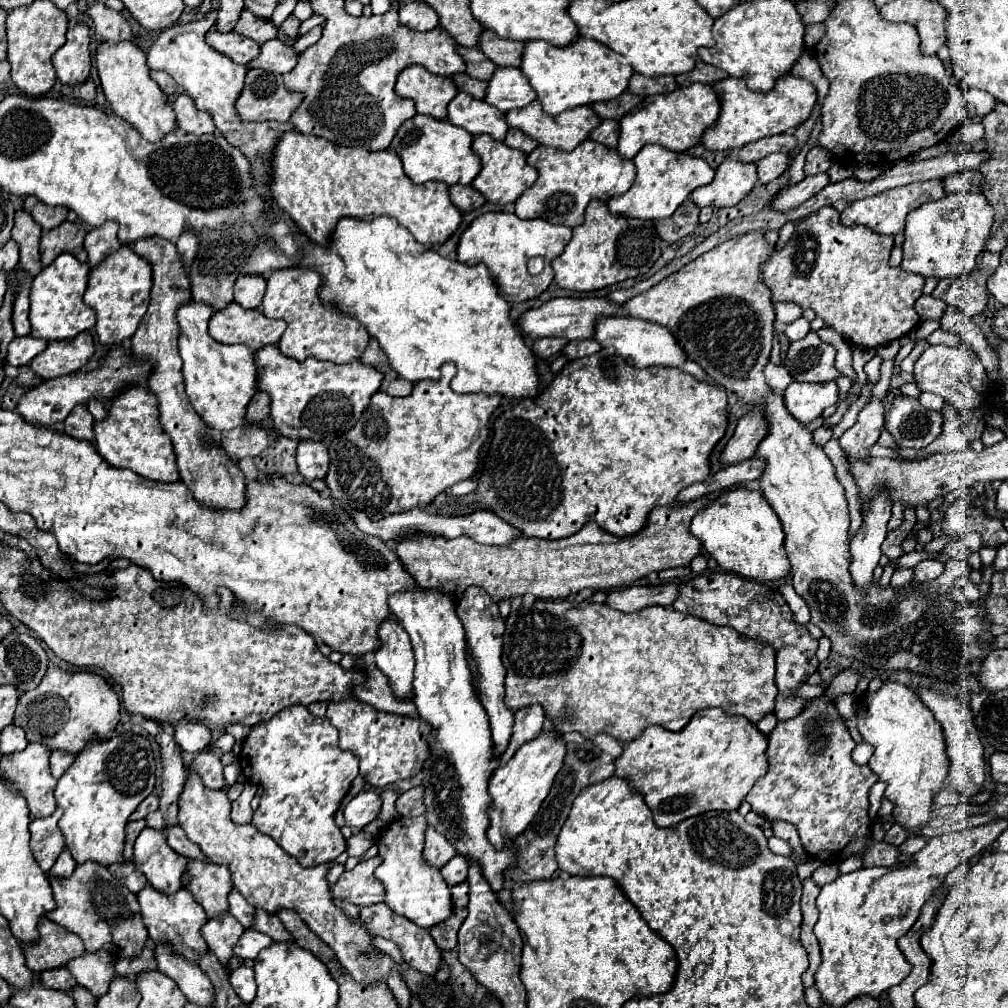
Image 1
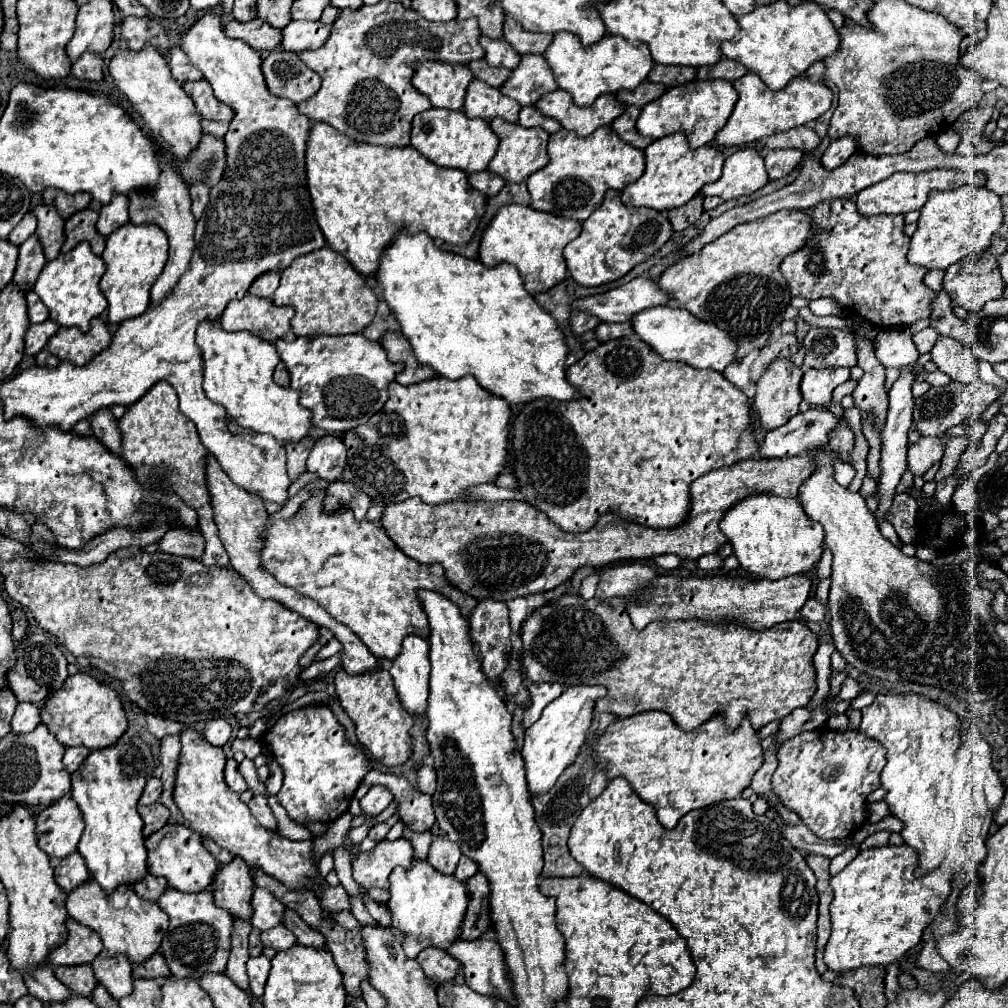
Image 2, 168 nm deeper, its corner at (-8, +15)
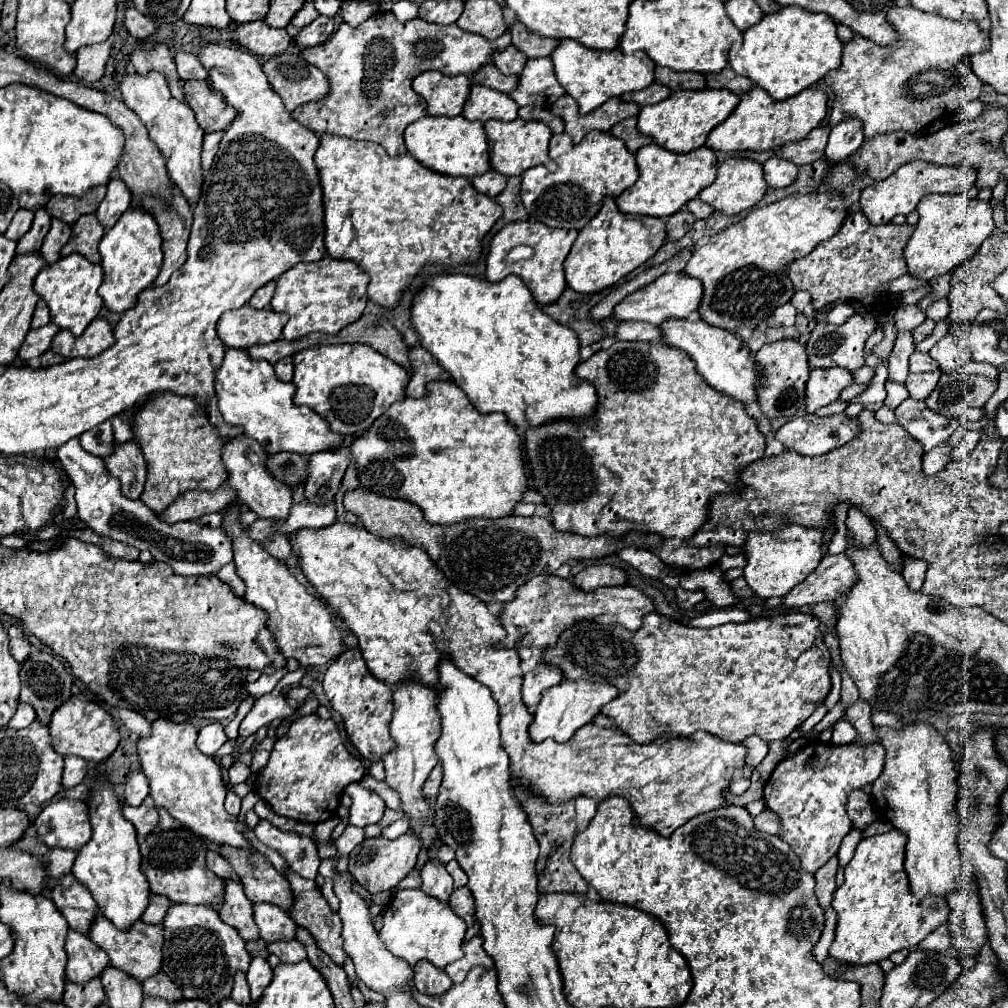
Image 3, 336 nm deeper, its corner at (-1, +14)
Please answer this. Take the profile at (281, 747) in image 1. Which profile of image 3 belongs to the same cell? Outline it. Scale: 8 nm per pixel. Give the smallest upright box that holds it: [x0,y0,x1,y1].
[255,713,365,825]

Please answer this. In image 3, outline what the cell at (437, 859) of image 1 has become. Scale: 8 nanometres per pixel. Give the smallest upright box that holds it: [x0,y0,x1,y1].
[421,861,453,901]

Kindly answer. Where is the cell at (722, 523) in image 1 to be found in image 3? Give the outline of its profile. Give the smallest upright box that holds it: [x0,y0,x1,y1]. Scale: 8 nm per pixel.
[745,525,823,599]

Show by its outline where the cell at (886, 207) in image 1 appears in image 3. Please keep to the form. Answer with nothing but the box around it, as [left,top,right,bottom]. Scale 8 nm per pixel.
[859,161,977,225]

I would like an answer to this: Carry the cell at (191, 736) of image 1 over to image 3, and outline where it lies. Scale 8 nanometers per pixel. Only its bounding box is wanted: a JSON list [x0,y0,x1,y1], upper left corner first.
[197,723,227,757]

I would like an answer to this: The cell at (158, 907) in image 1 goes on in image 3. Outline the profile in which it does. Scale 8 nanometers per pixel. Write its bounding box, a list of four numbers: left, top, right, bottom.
[163,905,251,1005]

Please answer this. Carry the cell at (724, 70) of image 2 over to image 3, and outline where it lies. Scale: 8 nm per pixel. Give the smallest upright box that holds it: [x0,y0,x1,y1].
[705,67,753,95]

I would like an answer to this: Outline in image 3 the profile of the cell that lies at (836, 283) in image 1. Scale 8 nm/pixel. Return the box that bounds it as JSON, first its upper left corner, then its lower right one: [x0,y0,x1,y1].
[789,211,913,309]

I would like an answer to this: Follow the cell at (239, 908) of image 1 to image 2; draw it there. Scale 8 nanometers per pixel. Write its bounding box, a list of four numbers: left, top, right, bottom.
[250,888,284,930]

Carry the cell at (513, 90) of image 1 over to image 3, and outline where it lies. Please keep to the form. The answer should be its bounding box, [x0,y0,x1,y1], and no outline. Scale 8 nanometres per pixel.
[509,57,565,107]

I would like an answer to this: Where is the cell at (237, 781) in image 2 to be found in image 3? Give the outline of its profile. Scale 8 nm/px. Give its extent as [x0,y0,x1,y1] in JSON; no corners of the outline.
[225,791,241,817]

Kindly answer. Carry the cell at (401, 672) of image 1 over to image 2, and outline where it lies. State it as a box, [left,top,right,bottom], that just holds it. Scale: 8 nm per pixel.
[390,634,430,764]

